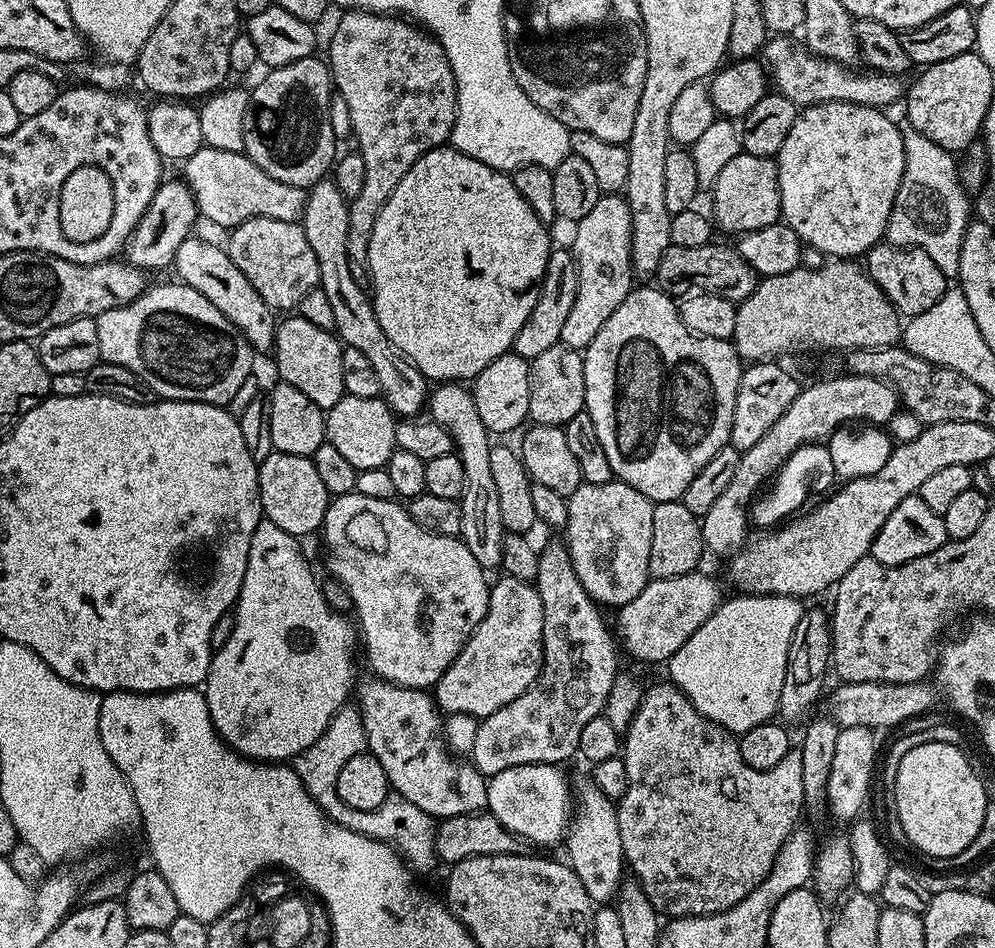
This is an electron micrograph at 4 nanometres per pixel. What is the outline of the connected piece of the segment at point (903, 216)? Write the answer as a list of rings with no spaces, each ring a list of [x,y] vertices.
[[[906,116],[897,119],[897,128],[903,140],[903,176],[887,220],[885,241],[896,248],[922,249],[946,278],[957,277],[961,238],[970,218],[970,200],[966,198],[958,164],[951,153],[919,134]]]

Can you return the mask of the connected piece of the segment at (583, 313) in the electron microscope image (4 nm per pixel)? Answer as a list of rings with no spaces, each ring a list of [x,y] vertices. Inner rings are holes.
[[[604,194],[600,199],[594,202],[594,210],[590,210],[590,214],[586,214],[580,220],[575,221],[576,237],[570,243],[571,251],[576,258],[576,273],[578,274],[578,290],[574,294],[574,306],[570,306],[570,314],[566,314],[566,322],[562,326],[562,334],[560,335],[560,343],[568,348],[583,350],[590,346],[590,342],[594,342],[594,334],[598,334],[598,330],[602,330],[602,326],[606,326],[606,318],[610,318],[610,314],[614,314],[614,310],[618,310],[622,306],[622,302],[628,299],[629,292],[633,291],[634,273],[632,270],[632,219],[628,214],[628,203],[620,194]]]

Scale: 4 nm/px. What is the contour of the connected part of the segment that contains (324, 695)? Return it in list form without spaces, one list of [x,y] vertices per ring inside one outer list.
[[[261,519],[259,526],[254,530],[254,538],[250,538],[250,554],[246,558],[246,574],[242,578],[240,593],[234,605],[234,615],[231,617],[232,629],[230,638],[226,638],[226,646],[215,649],[212,661],[208,667],[208,677],[203,682],[202,691],[204,701],[210,710],[212,724],[216,728],[220,739],[228,747],[257,762],[288,762],[291,761],[306,746],[314,743],[326,730],[326,726],[332,721],[332,716],[339,708],[345,707],[350,696],[350,660],[352,658],[352,634],[348,630],[348,624],[343,620],[341,613],[331,608],[324,597],[321,581],[316,581],[304,552],[300,549],[301,541],[295,536],[286,534],[286,530],[278,530],[274,522]]]

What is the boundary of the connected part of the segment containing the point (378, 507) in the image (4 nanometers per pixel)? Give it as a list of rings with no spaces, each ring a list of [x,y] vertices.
[[[356,491],[345,496],[337,496],[329,503],[324,515],[323,536],[324,544],[328,547],[328,564],[332,567],[333,574],[336,575],[333,577],[348,591],[354,613],[356,612],[357,618],[360,619],[360,632],[364,635],[364,648],[368,651],[368,660],[372,663],[373,670],[376,671],[373,673],[379,679],[390,680],[393,684],[401,684],[407,688],[431,689],[442,678],[442,674],[446,674],[446,670],[452,665],[454,658],[458,658],[458,654],[474,634],[478,622],[482,622],[482,618],[486,614],[490,591],[490,580],[484,577],[487,576],[486,570],[482,566],[478,566],[478,560],[474,558],[474,554],[470,554],[470,550],[463,540],[454,536],[434,534],[430,530],[418,526],[418,522],[414,522],[414,518],[403,503],[396,500],[366,498],[366,494],[358,494]]]

